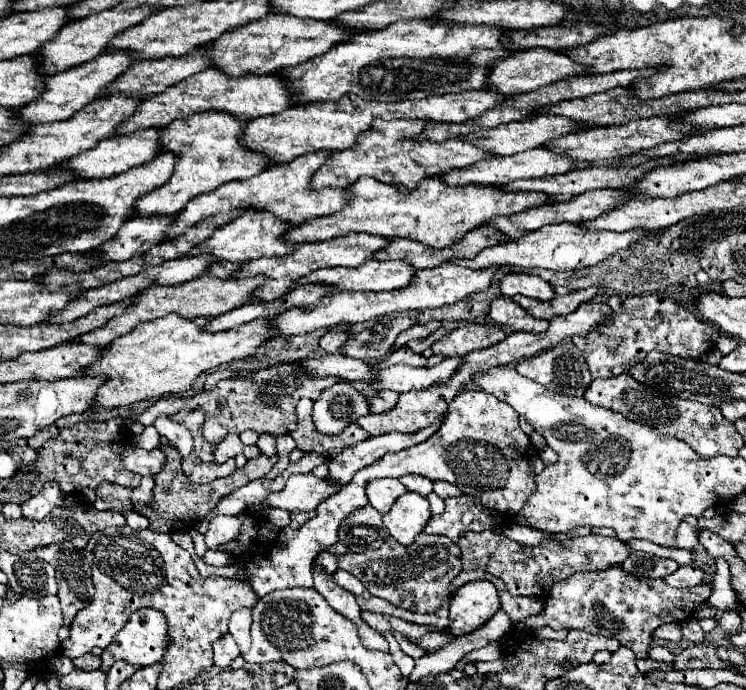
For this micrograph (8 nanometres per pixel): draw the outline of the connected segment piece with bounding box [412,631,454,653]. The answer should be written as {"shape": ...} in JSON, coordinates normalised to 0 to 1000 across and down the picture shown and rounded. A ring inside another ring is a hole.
{"shape":[[[576,914],[574,920],[568,920],[568,926],[560,926],[558,932],[552,932],[552,935],[558,935],[560,941],[566,941],[566,943],[571,943],[571,946],[584,946],[584,943],[590,943],[590,941],[595,941],[601,932],[606,932],[609,929],[609,923],[606,920],[595,920],[595,917],[590,917],[590,914]]]}

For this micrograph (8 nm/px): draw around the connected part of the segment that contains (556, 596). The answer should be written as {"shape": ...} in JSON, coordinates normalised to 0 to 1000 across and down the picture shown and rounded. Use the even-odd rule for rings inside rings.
{"shape":[[[818,822],[799,830],[769,830],[767,836],[745,845],[732,868],[729,886],[710,891],[702,903],[686,906],[692,914],[718,914],[724,909],[740,912],[786,912],[796,920],[828,926],[831,935],[845,938],[853,952],[866,955],[874,932],[874,914],[898,900],[920,900],[936,874],[952,865],[952,851],[938,848],[928,854],[903,854],[887,839],[853,842],[842,836],[834,822]]]}

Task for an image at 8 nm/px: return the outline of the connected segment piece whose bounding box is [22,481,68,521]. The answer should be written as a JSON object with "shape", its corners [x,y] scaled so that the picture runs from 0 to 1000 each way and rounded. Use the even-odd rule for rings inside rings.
{"shape":[[[59,700],[56,712],[51,717],[46,717],[43,723],[38,723],[35,729],[29,729],[29,741],[32,741],[32,749],[35,752],[46,752],[46,755],[54,755],[59,752],[72,735],[80,735],[86,732],[91,723],[91,717],[86,717],[80,712],[80,703],[78,700]]]}

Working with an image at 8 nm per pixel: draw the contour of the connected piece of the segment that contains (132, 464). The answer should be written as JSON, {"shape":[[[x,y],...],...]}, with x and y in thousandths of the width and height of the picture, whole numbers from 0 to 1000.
{"shape":[[[169,645],[161,665],[172,683],[180,683],[185,688],[209,688],[217,680],[223,662],[214,651],[196,654],[182,645]]]}

